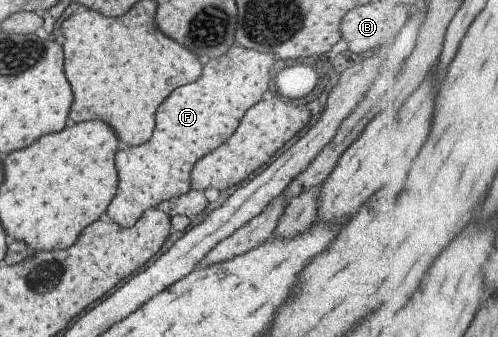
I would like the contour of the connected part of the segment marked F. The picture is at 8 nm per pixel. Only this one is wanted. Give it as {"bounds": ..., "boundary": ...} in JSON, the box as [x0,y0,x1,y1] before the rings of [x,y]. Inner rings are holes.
{"bounds":[105,45,277,228],"boundary":[[[232,45],[224,55],[209,59],[201,67],[196,81],[171,91],[156,108],[155,128],[150,139],[114,154],[117,186],[105,209],[107,218],[129,228],[147,209],[190,190],[192,166],[234,133],[244,112],[258,103],[268,89],[270,72],[276,65],[277,59],[270,53]]]}

